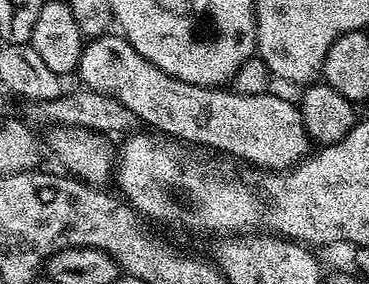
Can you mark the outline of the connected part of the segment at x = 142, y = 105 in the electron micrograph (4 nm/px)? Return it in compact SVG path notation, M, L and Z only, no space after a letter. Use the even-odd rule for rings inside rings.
M106 34L90 39L88 43L82 47L81 63L79 65L79 77L86 89L90 92L98 92L104 96L115 98L119 102L123 102L123 106L127 106L127 110L131 110L131 114L135 114L138 121L142 125L150 124L154 133L160 134L165 138L172 138L178 142L184 142L189 146L200 146L202 149L214 148L217 152L226 152L229 156L238 156L241 160L246 160L249 164L254 164L257 170L264 170L266 172L284 172L290 168L294 168L296 164L301 163L306 159L311 152L311 141L307 130L303 126L303 118L301 117L301 109L296 103L293 104L289 100L284 100L281 96L273 96L272 91L264 92L263 94L255 94L254 96L244 96L232 90L226 90L224 87L218 86L216 88L204 88L203 86L195 86L191 82L183 82L179 78L175 78L171 74L167 74L163 70L159 70L159 66L155 66L151 62L147 62L147 58L143 58L143 54L139 54L139 50L135 50L135 46L131 46L129 41L120 34Z

